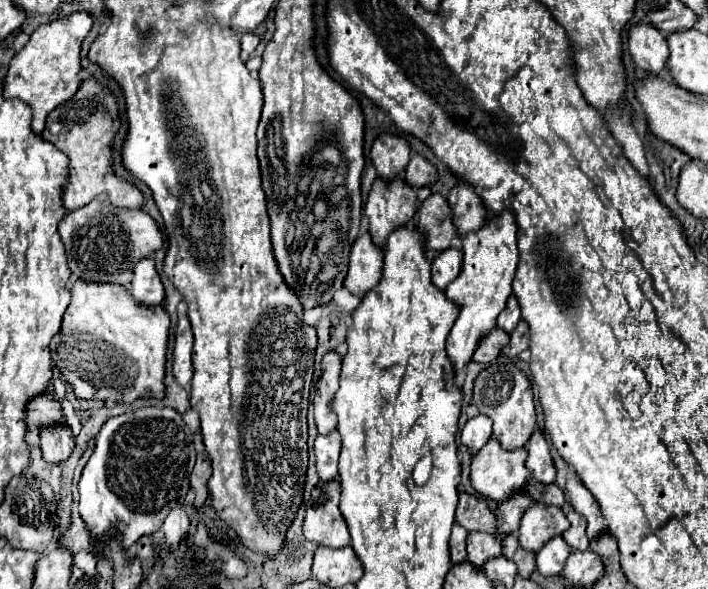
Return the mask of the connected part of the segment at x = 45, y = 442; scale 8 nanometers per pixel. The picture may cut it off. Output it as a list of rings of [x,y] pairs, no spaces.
[[[62,425],[62,429],[46,429],[46,433],[40,433],[40,449],[46,463],[62,463],[70,457],[74,451],[74,437],[70,433],[68,425]]]

